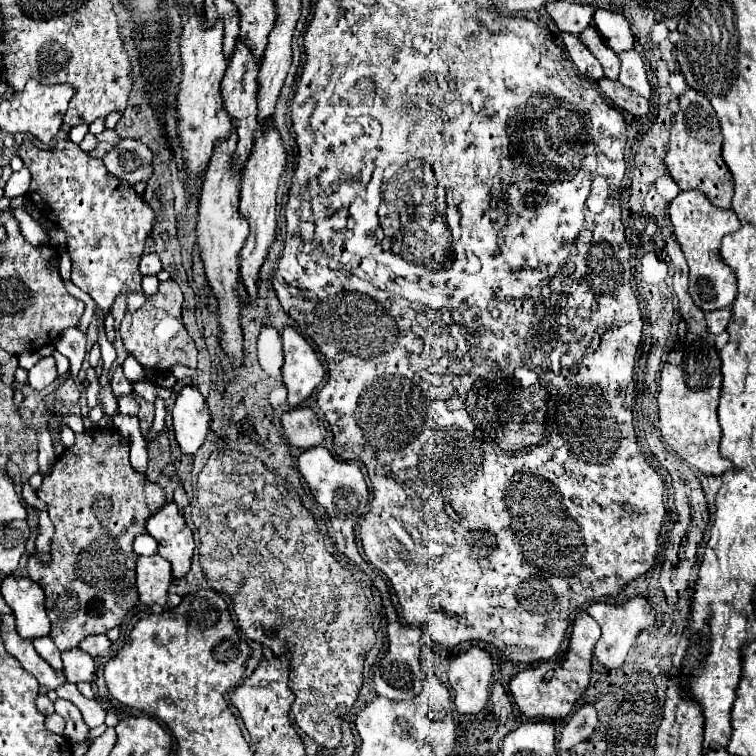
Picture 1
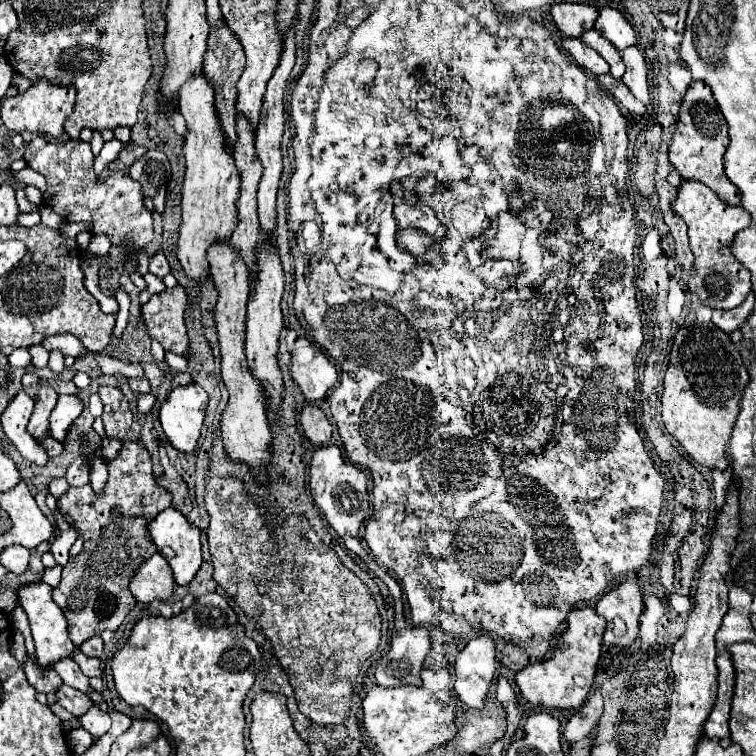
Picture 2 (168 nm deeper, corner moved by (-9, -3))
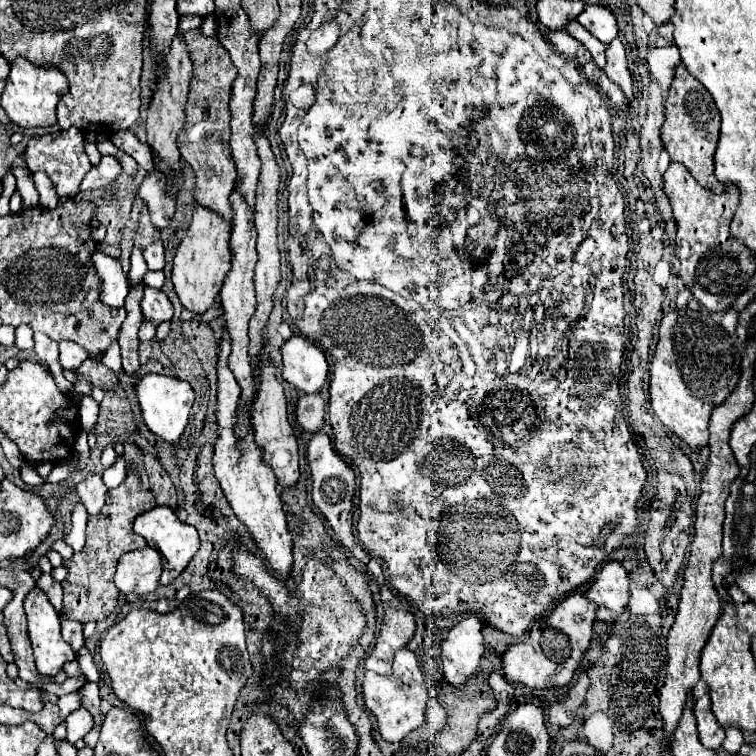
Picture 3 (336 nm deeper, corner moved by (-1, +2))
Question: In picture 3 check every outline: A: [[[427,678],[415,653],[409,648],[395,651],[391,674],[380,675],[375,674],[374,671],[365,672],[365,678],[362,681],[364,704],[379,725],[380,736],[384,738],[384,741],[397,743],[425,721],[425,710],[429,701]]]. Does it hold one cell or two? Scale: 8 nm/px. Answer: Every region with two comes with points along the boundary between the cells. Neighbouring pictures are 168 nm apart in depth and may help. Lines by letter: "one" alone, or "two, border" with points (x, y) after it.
A: one

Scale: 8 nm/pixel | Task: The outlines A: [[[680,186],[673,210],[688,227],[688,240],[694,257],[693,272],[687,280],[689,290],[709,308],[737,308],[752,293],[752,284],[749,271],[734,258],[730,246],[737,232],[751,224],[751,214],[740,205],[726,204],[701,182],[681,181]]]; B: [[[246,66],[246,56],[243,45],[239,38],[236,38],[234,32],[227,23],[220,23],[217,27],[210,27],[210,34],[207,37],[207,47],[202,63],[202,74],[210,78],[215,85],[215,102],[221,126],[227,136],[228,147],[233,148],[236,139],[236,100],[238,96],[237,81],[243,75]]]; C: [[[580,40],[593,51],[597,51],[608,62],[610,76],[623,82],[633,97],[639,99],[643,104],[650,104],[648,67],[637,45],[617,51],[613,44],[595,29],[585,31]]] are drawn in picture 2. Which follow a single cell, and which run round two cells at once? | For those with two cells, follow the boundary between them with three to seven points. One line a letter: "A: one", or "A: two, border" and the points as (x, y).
A: one
B: one
C: two, border (620, 51), (625, 67), (620, 81)

